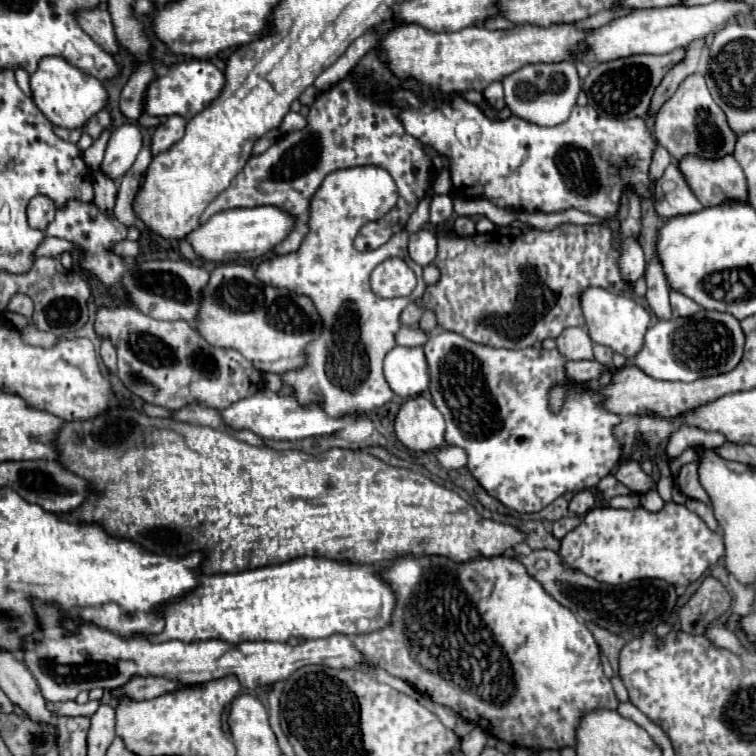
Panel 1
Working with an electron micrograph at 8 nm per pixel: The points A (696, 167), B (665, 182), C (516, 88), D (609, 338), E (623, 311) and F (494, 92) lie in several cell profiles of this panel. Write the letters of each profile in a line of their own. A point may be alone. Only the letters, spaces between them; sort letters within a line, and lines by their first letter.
A
B
C
D E
F

